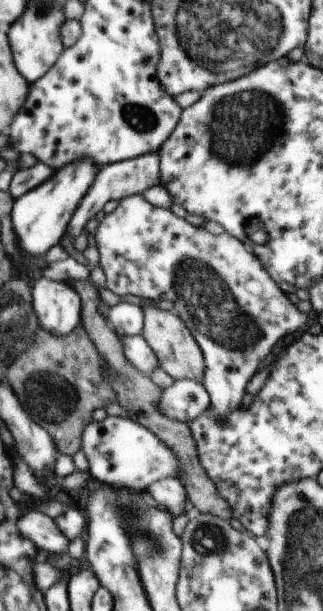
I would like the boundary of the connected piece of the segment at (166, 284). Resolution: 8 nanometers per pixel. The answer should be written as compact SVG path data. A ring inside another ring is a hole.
M135 194L121 198L114 212L105 214L101 222L98 223L93 238L99 254L99 267L102 269L103 275L105 276L106 288L111 291L111 293L119 297L123 297L123 295L137 295L150 301L167 299L167 301L172 302L173 307L171 311L180 316L185 327L191 332L193 339L196 340L202 351L205 363L205 375L202 378L202 386L205 388L208 395L208 407L214 412L217 418L227 416L238 408L237 405L239 405L239 401L241 401L241 397L243 397L243 393L245 393L247 381L249 381L249 379L253 377L253 373L257 371L257 363L259 363L265 355L269 355L271 345L275 345L281 337L285 337L285 335L289 335L289 333L295 333L295 331L299 332L299 329L301 329L303 325L307 325L305 323L307 317L305 317L303 313L299 313L295 306L287 301L287 297L279 291L277 283L273 284L274 279L269 275L269 271L262 266L261 259L259 259L244 243L241 243L241 240L238 240L236 236L229 235L225 231L218 235L213 235L201 226L193 226L184 218L176 217L169 208L160 208L150 204L143 194Z

